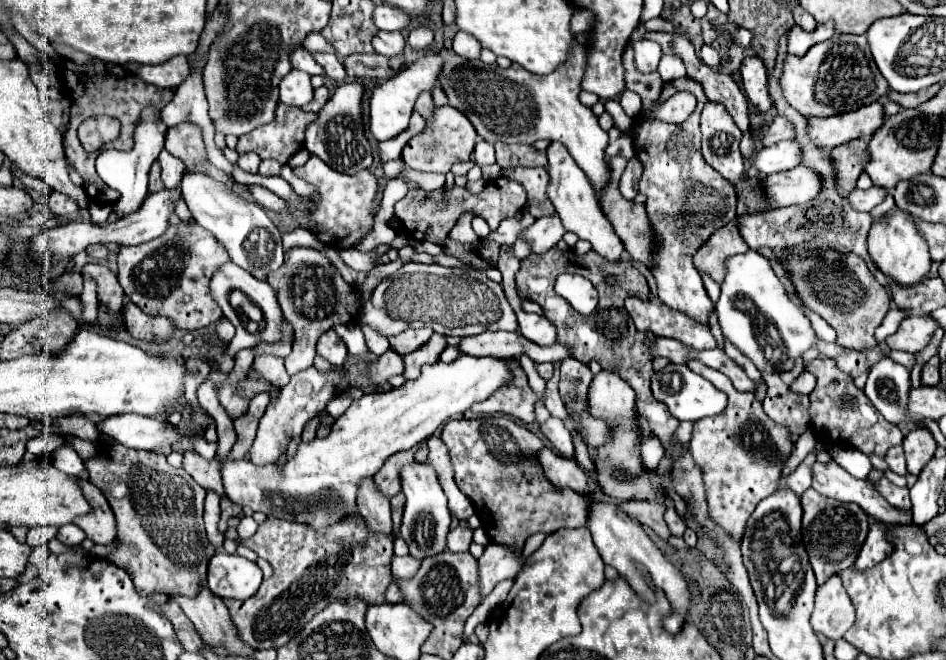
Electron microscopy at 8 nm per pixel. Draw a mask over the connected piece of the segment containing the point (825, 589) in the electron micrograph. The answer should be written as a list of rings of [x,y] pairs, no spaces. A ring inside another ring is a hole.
[[[832,575],[816,591],[816,603],[812,611],[812,629],[828,639],[842,639],[854,625],[854,605],[842,587],[840,575]]]

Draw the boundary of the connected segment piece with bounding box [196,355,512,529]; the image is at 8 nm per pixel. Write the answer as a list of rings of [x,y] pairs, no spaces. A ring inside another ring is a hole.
[[[460,355],[452,363],[436,361],[432,365],[424,365],[418,379],[406,381],[398,389],[362,395],[334,423],[328,437],[300,443],[298,453],[294,459],[286,461],[284,467],[258,467],[250,463],[250,459],[228,459],[226,453],[236,443],[236,433],[233,420],[218,401],[218,388],[211,381],[204,381],[196,389],[196,397],[216,421],[216,459],[222,461],[222,481],[228,499],[236,505],[246,505],[252,511],[278,515],[280,519],[298,519],[300,523],[312,523],[312,527],[318,529],[336,523],[346,515],[358,513],[354,503],[358,481],[366,475],[374,475],[390,455],[406,451],[422,439],[428,439],[446,419],[460,417],[472,407],[472,403],[488,399],[510,379],[512,371],[506,359],[498,357]]]

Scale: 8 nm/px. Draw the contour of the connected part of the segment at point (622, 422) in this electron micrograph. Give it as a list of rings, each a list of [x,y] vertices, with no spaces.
[[[602,369],[598,375],[594,375],[590,387],[588,387],[588,401],[594,417],[604,419],[612,431],[614,441],[600,447],[598,451],[592,451],[592,459],[596,463],[596,479],[604,495],[618,499],[618,501],[630,501],[630,499],[654,499],[662,497],[662,489],[670,485],[672,477],[660,477],[656,471],[646,471],[640,463],[640,429],[632,421],[634,407],[636,407],[636,395],[632,387],[614,371],[614,369]]]

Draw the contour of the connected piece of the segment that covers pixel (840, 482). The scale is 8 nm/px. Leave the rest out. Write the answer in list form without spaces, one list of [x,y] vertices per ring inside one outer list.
[[[816,461],[812,465],[812,489],[816,489],[824,497],[832,497],[844,503],[856,503],[880,523],[888,523],[888,525],[912,523],[910,511],[894,511],[894,507],[890,507],[890,503],[886,503],[878,495],[878,491],[872,489],[870,481],[854,479],[836,461],[830,463]]]

